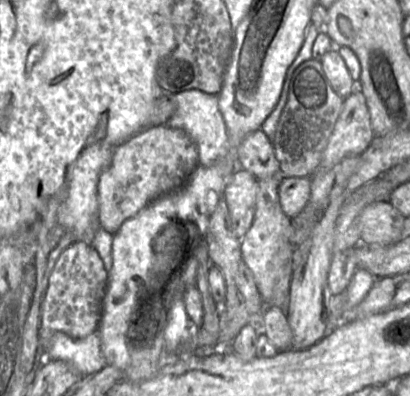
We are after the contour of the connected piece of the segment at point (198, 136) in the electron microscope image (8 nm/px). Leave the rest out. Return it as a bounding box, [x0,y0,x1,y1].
[167,89,229,166]

